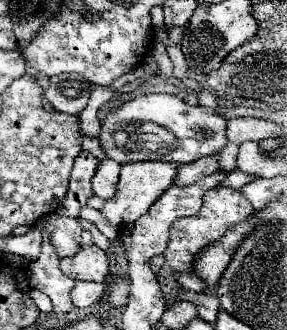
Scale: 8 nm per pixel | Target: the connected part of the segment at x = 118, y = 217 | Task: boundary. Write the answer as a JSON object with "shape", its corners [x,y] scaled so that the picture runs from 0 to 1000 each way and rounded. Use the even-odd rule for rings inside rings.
{"shape":[[[456,491],[456,497],[429,497],[415,558],[408,558],[408,582],[401,582],[394,600],[366,606],[366,618],[352,630],[352,655],[394,685],[449,679],[463,667],[477,667],[498,642],[512,642],[512,630],[533,618],[533,606],[554,588],[568,588],[603,558],[603,545],[610,545],[610,497],[596,497],[596,491]]]}

